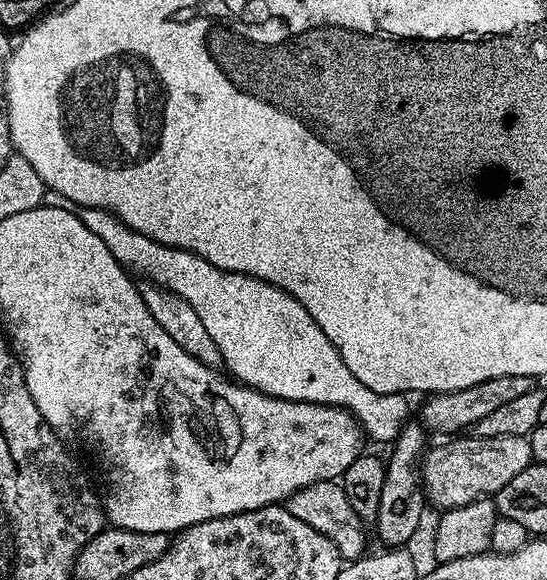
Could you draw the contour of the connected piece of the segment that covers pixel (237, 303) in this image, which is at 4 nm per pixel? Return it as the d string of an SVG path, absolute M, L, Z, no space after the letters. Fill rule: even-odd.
M79 208L77 215L80 223L112 251L123 269L180 295L180 299L185 299L196 310L204 327L208 327L208 335L212 335L212 343L220 351L222 365L230 368L229 372L241 384L285 401L347 409L369 440L371 437L374 441L393 443L408 423L410 405L406 401L409 400L401 393L377 393L372 387L364 387L344 367L340 351L332 347L320 323L288 291L280 291L280 287L247 273L224 271L195 253L156 243L148 235L132 231L119 217L103 209Z

